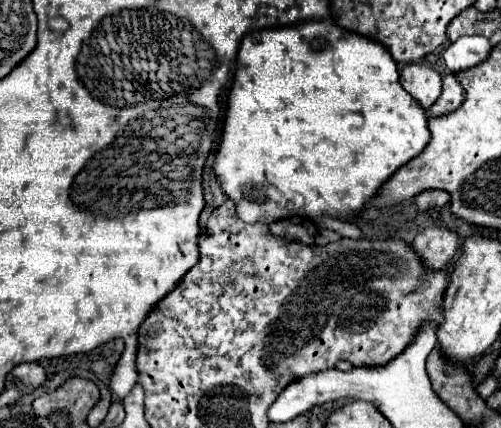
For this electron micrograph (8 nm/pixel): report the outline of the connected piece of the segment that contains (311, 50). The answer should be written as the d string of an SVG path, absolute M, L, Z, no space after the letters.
M332 19L324 21L308 21L308 23L298 23L294 27L280 27L280 29L262 29L262 31L252 31L248 33L238 51L236 59L236 75L234 83L228 95L228 111L226 111L226 121L224 121L224 133L222 133L222 143L214 159L214 173L224 189L224 193L234 199L238 217L246 223L272 223L278 219L286 219L292 215L316 219L320 215L328 215L340 221L348 223L358 223L364 203L368 203L390 179L392 173L396 173L402 165L406 165L410 159L418 157L422 149L428 145L430 131L428 131L428 117L422 107L406 95L406 91L400 87L398 81L398 65L392 59L392 55L374 39L366 39L362 35L342 31Z

